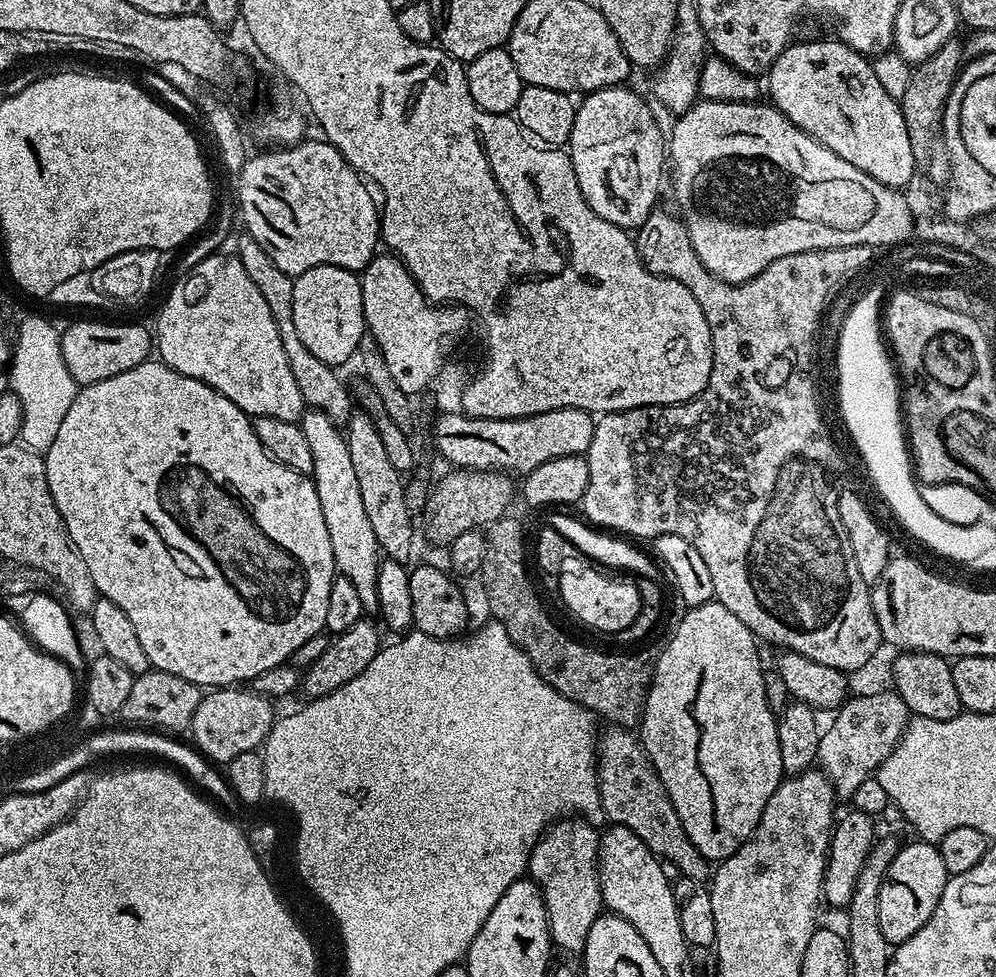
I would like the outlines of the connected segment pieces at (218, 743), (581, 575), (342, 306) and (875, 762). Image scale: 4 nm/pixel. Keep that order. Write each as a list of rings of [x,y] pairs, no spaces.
[[[221,686],[205,691],[198,702],[198,710],[194,710],[191,743],[201,756],[208,757],[217,765],[227,766],[234,758],[238,758],[238,754],[255,752],[263,745],[274,723],[272,704],[269,697],[261,696],[248,686]]]
[[[572,562],[565,566],[558,575],[560,587],[558,593],[563,600],[563,607],[573,612],[588,628],[597,628],[600,632],[615,634],[630,626],[638,617],[641,598],[635,583],[631,579],[615,580],[615,575],[593,566],[591,563]]]
[[[323,264],[306,270],[301,276],[295,277],[292,281],[294,286],[294,327],[298,329],[298,338],[321,362],[333,366],[341,366],[348,359],[357,355],[357,348],[361,338],[366,334],[364,323],[364,311],[362,310],[362,290],[360,289],[360,276],[357,273]]]
[[[895,690],[887,691],[868,692],[865,696],[853,695],[845,700],[835,709],[831,717],[832,725],[829,728],[827,725],[820,733],[816,755],[818,768],[828,777],[836,791],[837,801],[848,802],[853,799],[858,786],[874,776],[884,759],[898,746],[908,728],[910,713],[906,702],[902,702]]]

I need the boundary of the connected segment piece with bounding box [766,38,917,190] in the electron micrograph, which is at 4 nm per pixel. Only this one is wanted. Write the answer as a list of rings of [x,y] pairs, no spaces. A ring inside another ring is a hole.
[[[812,40],[809,44],[789,43],[766,73],[770,103],[794,126],[810,134],[822,146],[834,150],[838,158],[846,158],[850,166],[858,166],[870,178],[882,182],[888,188],[903,189],[915,174],[914,153],[910,150],[910,134],[906,134],[906,122],[897,100],[886,94],[878,82],[873,61],[862,52],[856,52],[841,40]]]

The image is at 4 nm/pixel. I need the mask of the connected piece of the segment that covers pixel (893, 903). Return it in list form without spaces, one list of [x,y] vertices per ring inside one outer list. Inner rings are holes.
[[[932,842],[915,843],[905,843],[898,850],[894,862],[890,862],[890,870],[886,870],[886,878],[878,894],[878,922],[882,926],[882,934],[886,934],[892,946],[906,942],[906,938],[918,934],[918,930],[926,926],[938,906],[938,898],[942,898],[942,890],[949,877],[939,847]]]

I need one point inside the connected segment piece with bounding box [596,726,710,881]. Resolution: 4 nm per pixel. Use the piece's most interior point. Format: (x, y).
(631, 794)

